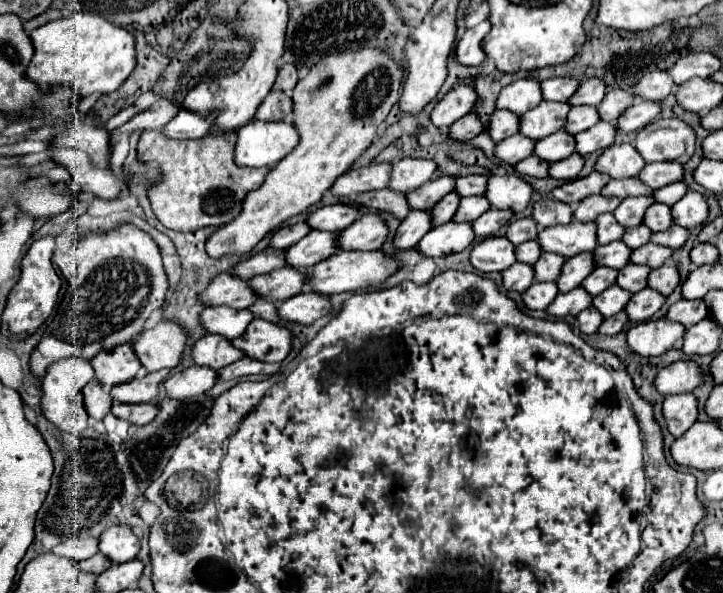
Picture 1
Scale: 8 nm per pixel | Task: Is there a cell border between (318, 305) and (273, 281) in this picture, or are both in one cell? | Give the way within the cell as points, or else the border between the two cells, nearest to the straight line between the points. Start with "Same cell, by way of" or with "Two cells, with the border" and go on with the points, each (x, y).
Two cells, with the border (278, 304), (284, 302), (284, 300), (289, 300), (290, 298), (293, 298), (295, 295), (305, 292), (306, 288)

